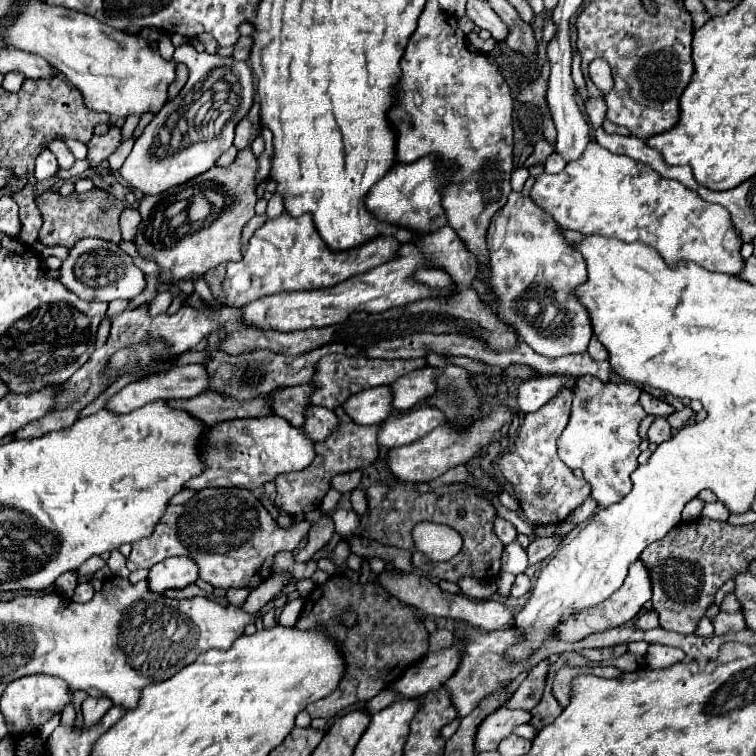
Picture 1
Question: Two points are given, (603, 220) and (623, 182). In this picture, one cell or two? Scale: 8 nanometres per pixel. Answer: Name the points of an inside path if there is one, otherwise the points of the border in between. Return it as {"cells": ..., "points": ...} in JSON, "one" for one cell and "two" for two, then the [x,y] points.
{"cells":"one","points":[[621,201]]}

